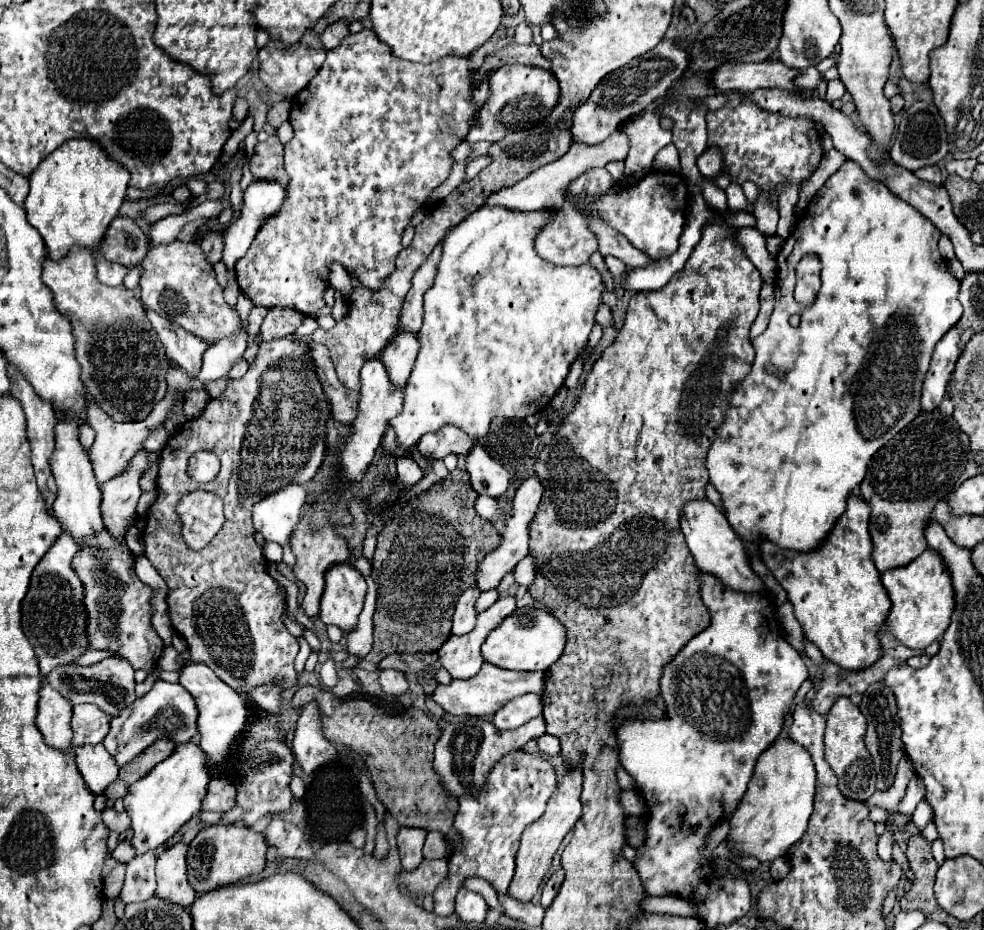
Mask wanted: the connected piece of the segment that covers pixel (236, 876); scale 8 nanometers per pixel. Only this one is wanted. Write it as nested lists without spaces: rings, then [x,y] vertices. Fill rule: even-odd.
[[[238,824],[206,826],[190,842],[188,880],[198,894],[206,894],[208,890],[216,890],[220,886],[236,884],[238,880],[248,878],[248,876],[256,876],[264,870],[266,850],[268,850],[266,838],[248,826],[238,826]]]

